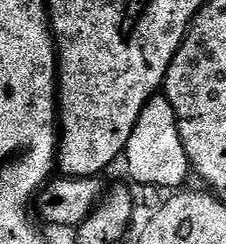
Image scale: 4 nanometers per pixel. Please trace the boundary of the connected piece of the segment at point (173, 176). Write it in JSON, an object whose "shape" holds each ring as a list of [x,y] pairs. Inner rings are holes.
{"shape":[[[154,96],[148,100],[146,107],[142,107],[142,115],[138,115],[138,123],[134,123],[130,143],[124,148],[123,160],[128,161],[128,173],[137,186],[153,185],[156,189],[176,191],[190,177],[186,147],[182,147],[182,135],[178,131],[178,119],[167,97]]]}

